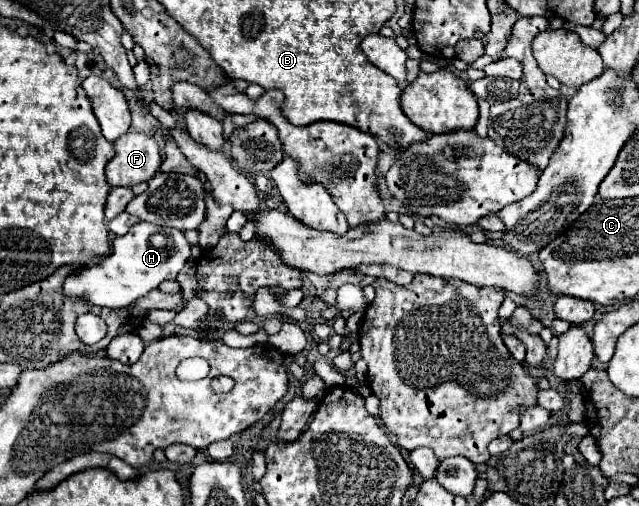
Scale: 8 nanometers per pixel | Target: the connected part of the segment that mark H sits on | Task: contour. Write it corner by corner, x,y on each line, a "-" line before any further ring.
137,222
125,236
117,236
111,246
111,254
99,266
83,268
65,280
65,294
89,300
95,306
127,308
163,280
175,280
191,256
191,244
181,230
151,222

